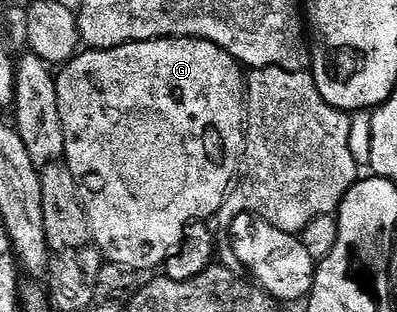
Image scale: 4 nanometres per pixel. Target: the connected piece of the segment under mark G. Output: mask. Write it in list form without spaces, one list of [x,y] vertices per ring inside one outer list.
[[[163,37],[163,38],[162,38],[162,39],[158,39],[158,40],[157,40],[157,41],[135,41],[135,42],[134,42],[134,43],[126,43],[126,44],[125,44],[125,45],[119,45],[119,46],[118,46],[118,47],[114,47],[114,48],[113,48],[113,49],[88,49],[88,50],[87,50],[87,51],[80,51],[80,52],[77,52],[77,54],[76,54],[76,56],[75,56],[75,57],[73,57],[73,58],[72,58],[72,60],[70,60],[70,61],[67,61],[67,63],[66,63],[66,64],[65,64],[65,65],[63,65],[63,66],[62,66],[62,68],[61,68],[61,69],[60,69],[60,70],[59,70],[59,72],[57,72],[57,73],[56,73],[56,90],[57,90],[57,91],[58,91],[58,115],[62,115],[62,123],[63,123],[63,124],[64,124],[64,134],[65,134],[65,135],[66,135],[66,147],[65,147],[65,148],[64,148],[64,155],[63,155],[63,160],[64,160],[64,161],[65,161],[65,162],[66,162],[66,164],[67,164],[67,167],[68,167],[68,170],[69,170],[69,171],[71,171],[71,173],[72,173],[72,174],[73,174],[73,175],[74,175],[74,179],[75,179],[75,180],[76,180],[76,181],[77,181],[77,183],[79,183],[79,185],[80,185],[80,191],[81,191],[81,194],[82,194],[82,200],[83,200],[83,202],[84,202],[84,210],[86,210],[86,211],[87,211],[87,212],[88,212],[88,222],[89,222],[89,223],[90,223],[90,227],[91,227],[91,228],[92,228],[92,234],[93,234],[93,235],[94,235],[94,239],[95,239],[95,240],[96,240],[96,245],[97,245],[97,246],[98,246],[98,247],[99,247],[99,249],[100,249],[100,251],[101,251],[101,254],[103,254],[103,256],[104,256],[104,257],[105,257],[105,258],[107,258],[107,260],[108,260],[108,261],[109,261],[109,262],[111,262],[111,264],[114,264],[114,265],[122,265],[122,266],[124,266],[124,267],[125,267],[125,268],[127,268],[127,269],[130,269],[130,270],[133,270],[133,271],[143,271],[143,270],[142,270],[142,269],[156,269],[156,270],[159,270],[159,269],[160,269],[160,268],[161,268],[161,266],[163,266],[163,264],[164,264],[164,262],[165,262],[165,261],[167,261],[167,260],[168,260],[168,257],[169,257],[169,255],[170,255],[170,254],[171,254],[171,253],[172,253],[172,252],[173,252],[173,251],[174,251],[174,250],[176,250],[176,248],[177,248],[177,247],[178,247],[178,246],[179,246],[179,245],[180,245],[180,240],[182,240],[182,238],[184,238],[184,230],[185,230],[185,229],[187,229],[187,228],[188,228],[188,226],[189,226],[189,225],[191,225],[191,224],[193,224],[193,223],[196,223],[196,222],[199,222],[199,221],[200,221],[200,220],[201,220],[201,219],[208,219],[208,218],[204,218],[204,217],[212,217],[212,218],[215,218],[215,217],[216,217],[216,216],[217,216],[217,214],[219,214],[219,212],[220,212],[220,209],[221,209],[221,208],[222,208],[222,206],[224,206],[224,201],[225,201],[225,200],[226,200],[226,199],[227,199],[227,197],[228,197],[228,194],[229,194],[229,192],[230,192],[230,190],[231,190],[231,189],[232,189],[232,188],[233,188],[233,185],[234,185],[234,182],[235,182],[235,181],[236,181],[236,180],[237,180],[237,177],[238,177],[238,170],[239,170],[239,169],[240,169],[240,168],[241,168],[241,165],[242,165],[242,154],[243,154],[243,151],[244,151],[244,127],[245,127],[245,124],[246,124],[246,73],[245,73],[245,70],[244,70],[244,69],[243,69],[243,68],[242,68],[242,66],[241,66],[241,64],[240,64],[240,62],[238,62],[238,61],[235,61],[235,60],[234,60],[234,58],[232,58],[232,57],[231,57],[231,55],[229,55],[229,54],[228,54],[228,53],[227,53],[227,52],[226,52],[226,50],[224,50],[224,49],[223,49],[223,48],[222,48],[222,47],[218,47],[218,46],[217,46],[217,45],[215,45],[215,44],[214,44],[214,43],[210,43],[210,42],[209,42],[209,41],[203,41],[203,40],[202,40],[202,39],[198,39],[198,38],[197,38],[197,37]]]

